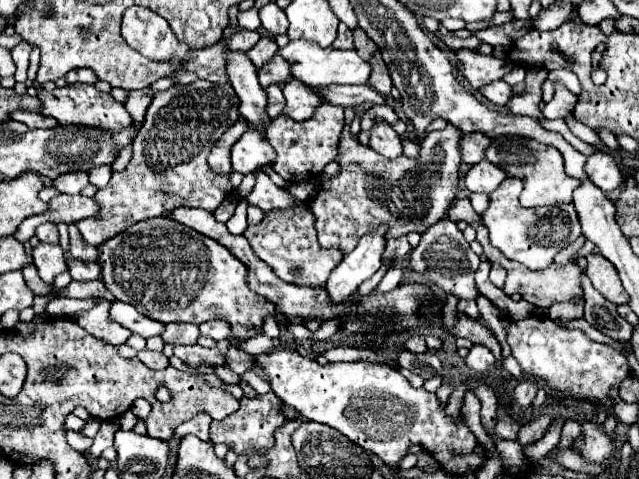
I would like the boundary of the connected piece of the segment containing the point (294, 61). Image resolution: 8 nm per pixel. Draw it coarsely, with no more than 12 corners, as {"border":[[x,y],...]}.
{"border":[[303,39],[279,55],[311,87],[367,85],[371,65],[355,49]]}

